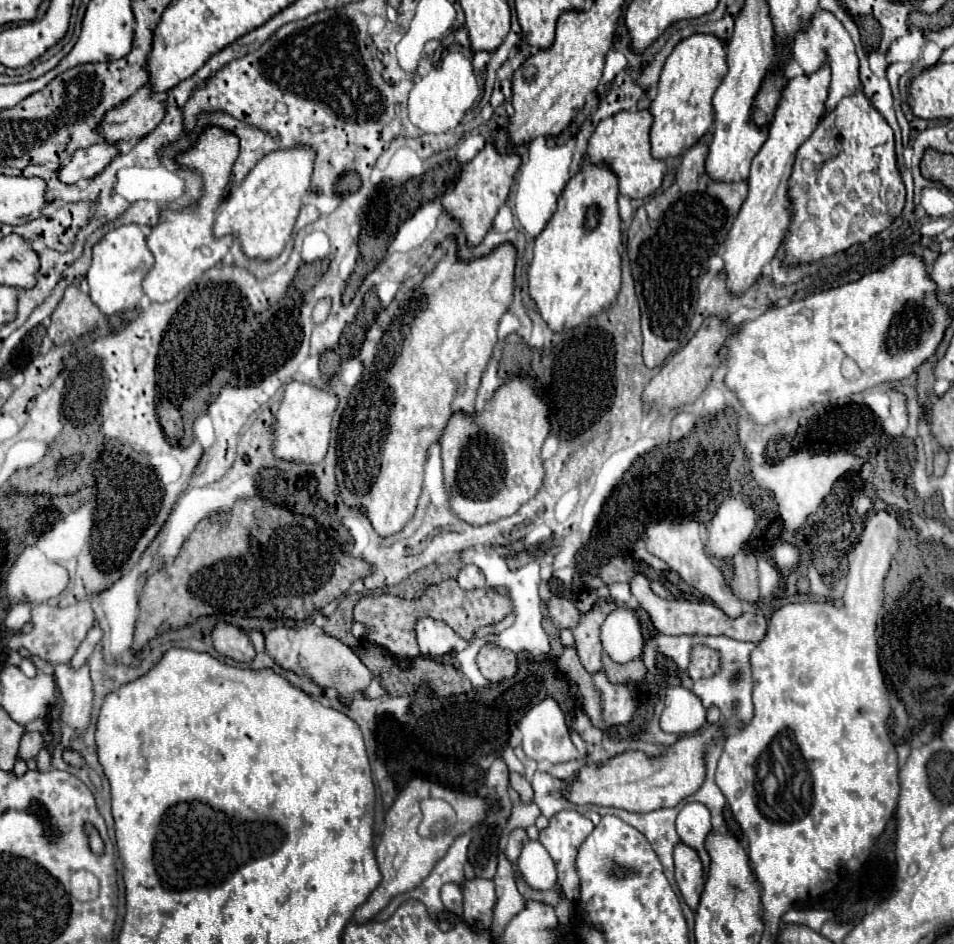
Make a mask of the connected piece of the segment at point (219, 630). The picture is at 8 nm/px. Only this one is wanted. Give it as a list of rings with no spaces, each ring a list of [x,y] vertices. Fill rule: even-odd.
[[[217,623],[211,637],[213,637],[213,645],[215,645],[217,653],[221,653],[223,657],[229,657],[233,661],[249,663],[257,655],[247,633],[243,633],[241,629],[237,629],[233,625]]]

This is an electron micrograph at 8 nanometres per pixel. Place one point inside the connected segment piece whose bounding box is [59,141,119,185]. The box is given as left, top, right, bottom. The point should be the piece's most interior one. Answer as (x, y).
(86, 163)

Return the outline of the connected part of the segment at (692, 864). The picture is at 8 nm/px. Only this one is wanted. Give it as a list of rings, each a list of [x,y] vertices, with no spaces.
[[[683,843],[675,847],[675,881],[685,903],[691,907],[691,911],[697,911],[705,883],[701,859],[691,847]]]

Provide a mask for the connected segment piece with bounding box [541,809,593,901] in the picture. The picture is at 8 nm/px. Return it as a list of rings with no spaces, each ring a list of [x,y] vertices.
[[[567,809],[551,817],[547,829],[541,831],[543,847],[559,871],[559,883],[571,901],[579,899],[579,877],[575,871],[575,857],[581,843],[593,831],[593,823],[581,813]]]

